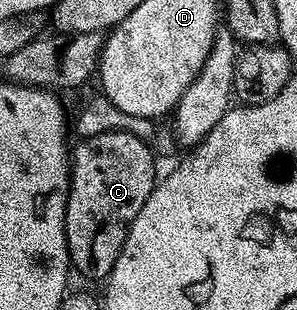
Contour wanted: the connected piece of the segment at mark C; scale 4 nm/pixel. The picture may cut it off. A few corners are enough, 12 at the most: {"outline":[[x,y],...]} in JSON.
{"outline":[[130,130],[70,154],[68,257],[107,279],[158,181]]}

